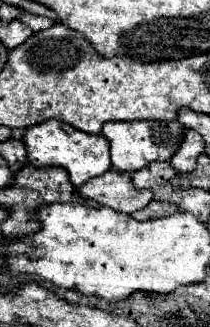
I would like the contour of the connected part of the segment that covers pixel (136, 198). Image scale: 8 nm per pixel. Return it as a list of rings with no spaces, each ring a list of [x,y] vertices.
[[[111,169],[79,187],[79,195],[93,199],[99,205],[107,205],[119,213],[135,213],[153,199],[153,191],[135,189],[131,173]]]

